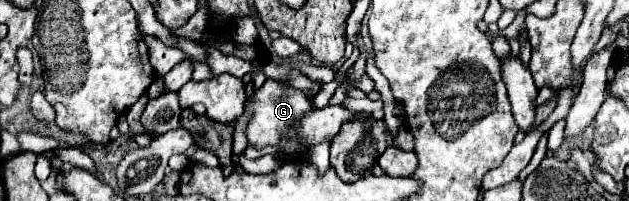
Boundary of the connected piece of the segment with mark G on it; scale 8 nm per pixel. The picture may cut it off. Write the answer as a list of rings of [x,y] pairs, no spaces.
[[[268,78],[262,88],[254,90],[252,96],[244,102],[244,114],[248,116],[246,126],[246,138],[248,146],[252,148],[266,148],[266,146],[278,146],[282,138],[288,138],[290,132],[294,132],[298,144],[304,148],[314,148],[320,142],[330,142],[342,128],[344,122],[350,120],[362,120],[368,116],[368,112],[354,112],[350,108],[344,108],[342,104],[336,106],[324,106],[316,108],[314,100],[308,98],[302,90],[290,86],[288,80],[274,80]]]

